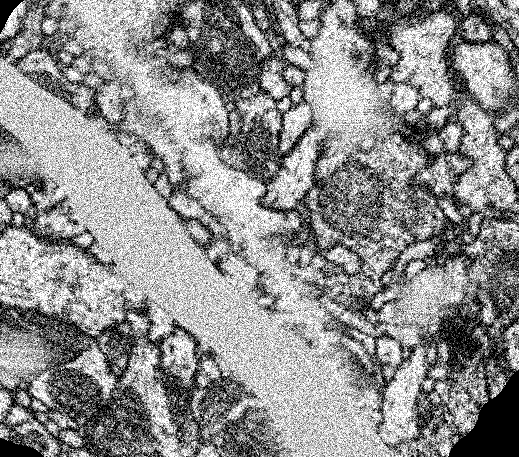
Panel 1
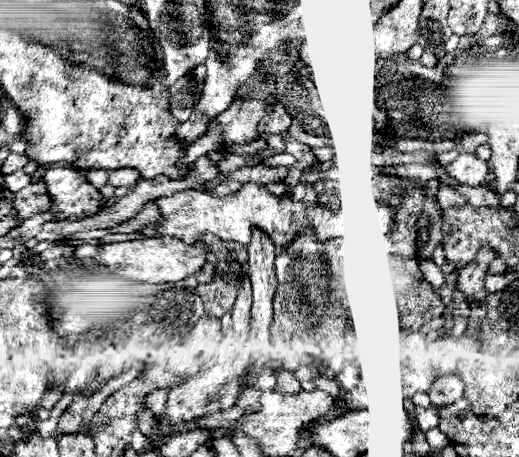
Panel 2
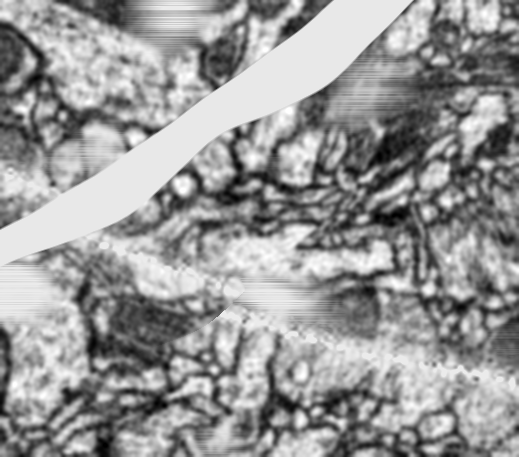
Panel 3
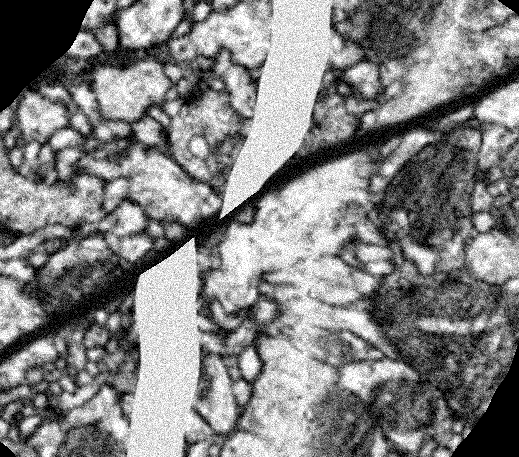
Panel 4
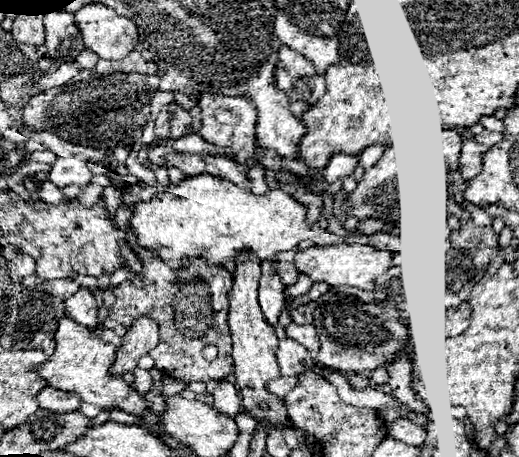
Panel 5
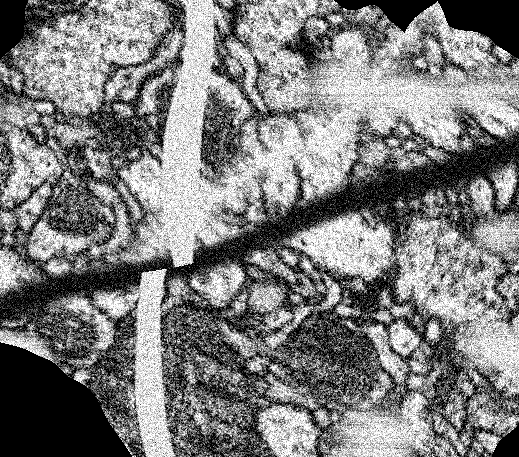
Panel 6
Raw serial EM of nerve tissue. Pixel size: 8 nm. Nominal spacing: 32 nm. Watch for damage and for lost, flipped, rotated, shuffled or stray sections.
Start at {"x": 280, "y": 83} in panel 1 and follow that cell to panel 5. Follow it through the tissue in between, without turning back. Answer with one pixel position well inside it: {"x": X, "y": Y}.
{"x": 307, "y": 336}

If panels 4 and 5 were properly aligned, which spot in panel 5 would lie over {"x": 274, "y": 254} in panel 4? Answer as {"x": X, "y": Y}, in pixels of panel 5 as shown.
{"x": 225, "y": 196}

